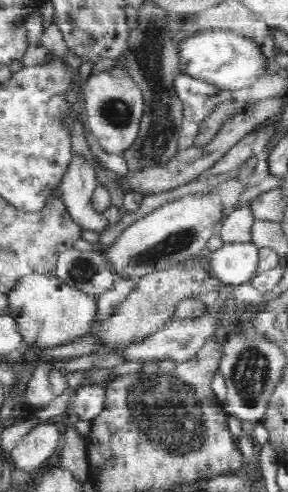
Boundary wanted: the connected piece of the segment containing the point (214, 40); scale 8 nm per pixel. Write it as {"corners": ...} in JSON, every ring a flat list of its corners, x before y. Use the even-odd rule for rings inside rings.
{"corners":[[230,29,198,30,176,43,175,55,180,72,222,89,242,90,264,73,264,57,258,45]]}

